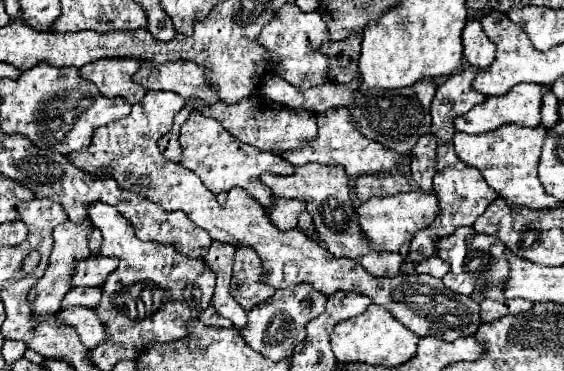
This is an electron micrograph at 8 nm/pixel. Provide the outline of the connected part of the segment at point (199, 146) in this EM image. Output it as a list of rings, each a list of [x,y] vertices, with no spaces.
[[[190,112],[190,118],[184,122],[184,126],[180,130],[178,142],[182,146],[180,164],[184,168],[192,170],[204,182],[204,186],[210,192],[220,194],[220,192],[228,192],[234,186],[240,186],[256,202],[260,202],[260,206],[266,208],[268,212],[274,206],[274,196],[260,182],[260,174],[262,172],[270,172],[270,174],[292,174],[290,162],[286,162],[284,158],[280,158],[280,156],[276,156],[272,152],[260,151],[256,146],[242,144],[236,136],[228,134],[220,126],[220,122],[216,122],[212,118],[204,118],[200,112]]]

